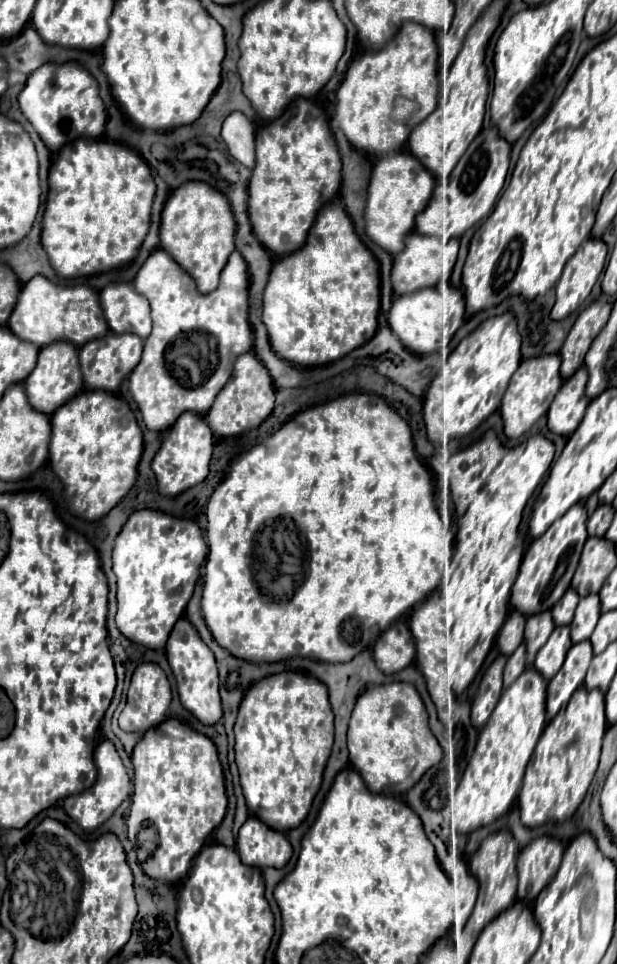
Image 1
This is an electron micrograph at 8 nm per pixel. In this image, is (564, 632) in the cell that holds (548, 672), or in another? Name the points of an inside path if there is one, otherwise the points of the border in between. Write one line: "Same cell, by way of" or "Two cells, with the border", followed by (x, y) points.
Same cell, by way of (558, 653)

